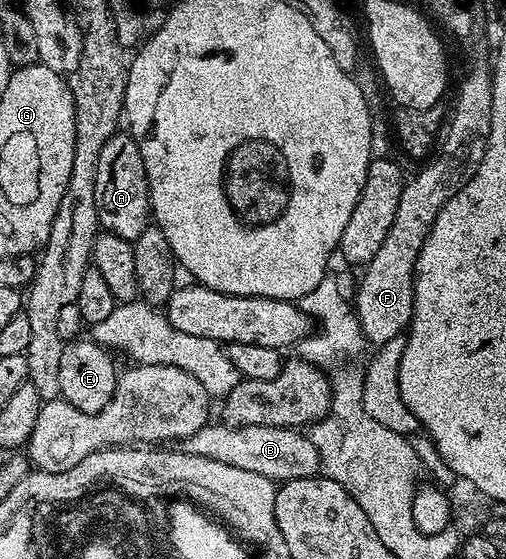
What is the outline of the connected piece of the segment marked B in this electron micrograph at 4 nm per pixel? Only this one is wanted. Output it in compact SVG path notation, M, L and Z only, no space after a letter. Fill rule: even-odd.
M208 424L193 432L191 438L182 439L183 453L205 456L209 460L221 460L221 464L233 464L233 468L245 468L245 472L257 472L257 476L265 476L276 484L313 478L320 473L317 448L313 440L298 429L289 426L222 425Z

